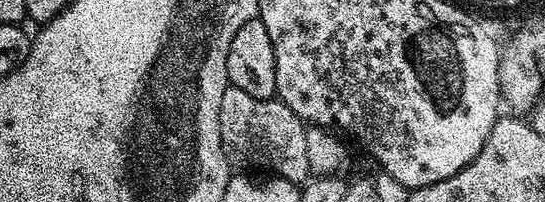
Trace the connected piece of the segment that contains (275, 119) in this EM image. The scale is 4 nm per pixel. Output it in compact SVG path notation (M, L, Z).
M230 86L227 91L223 94L223 102L219 102L219 126L221 127L221 149L223 154L227 158L227 162L234 169L237 170L253 170L249 168L258 168L258 173L261 174L272 174L281 177L282 180L290 180L292 184L302 185L306 180L310 179L311 173L309 170L309 163L307 162L307 136L306 136L306 125L292 112L292 110L279 99L271 100L260 100L259 98L251 98L251 94L247 94L247 90L239 90Z

